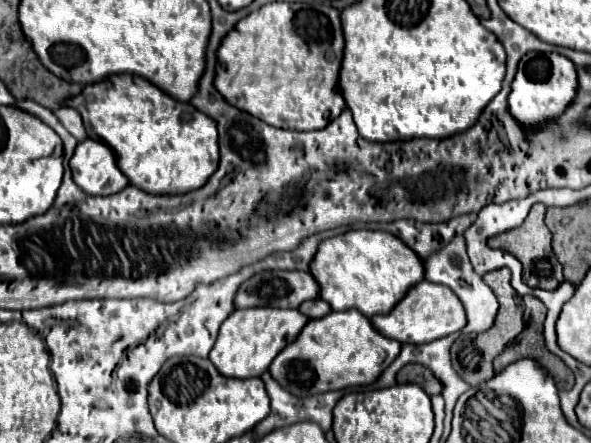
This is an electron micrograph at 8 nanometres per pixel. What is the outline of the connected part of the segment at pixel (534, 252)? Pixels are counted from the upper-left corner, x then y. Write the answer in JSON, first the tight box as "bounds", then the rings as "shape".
{"bounds":[488,203,564,291],"shape":[[[542,203],[532,205],[526,221],[520,227],[490,237],[488,245],[512,253],[522,263],[522,267],[524,267],[522,279],[526,281],[526,285],[538,287],[538,289],[546,289],[546,291],[554,291],[564,281],[564,277],[562,277],[562,265],[558,263],[556,255],[552,253],[552,245],[550,245],[552,233],[548,231],[548,227],[544,223],[544,213],[546,213],[546,207]]]}

